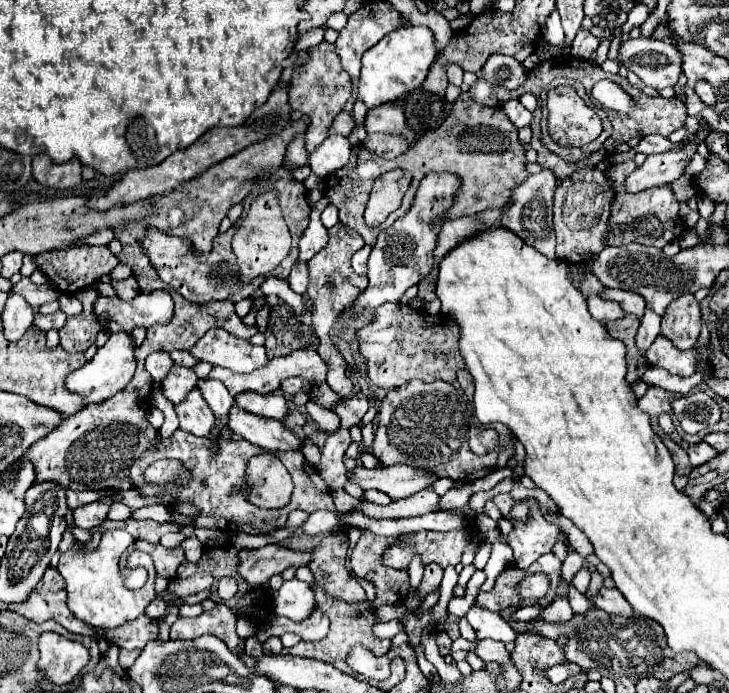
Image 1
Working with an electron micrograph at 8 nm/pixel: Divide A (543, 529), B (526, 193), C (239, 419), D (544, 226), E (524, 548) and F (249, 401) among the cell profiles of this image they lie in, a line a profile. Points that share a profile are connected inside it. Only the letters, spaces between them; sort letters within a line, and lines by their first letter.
A E
B D
C
F

